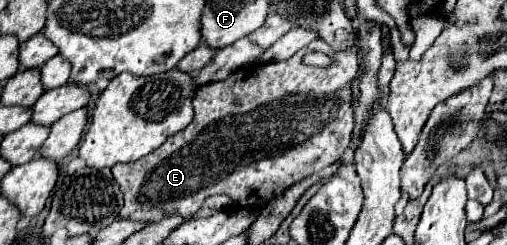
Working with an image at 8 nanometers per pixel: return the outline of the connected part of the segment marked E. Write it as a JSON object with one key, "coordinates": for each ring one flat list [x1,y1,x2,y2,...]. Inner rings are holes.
{"coordinates":[[314,40,314,44,298,50,288,60,254,64,230,74,226,80,200,86,194,96,194,120,186,130,170,136,156,152,136,162,112,168,112,174,124,192,124,208,120,216,126,220,146,222,162,220,174,212,180,216,192,216,198,212,206,196,220,192,234,196,238,208,260,208,292,184,336,164,352,142,352,80,356,76,358,56,352,48,336,52,326,42],[312,50,332,54,334,64,330,68,306,68,302,56],[234,98,238,98,240,104,234,104]]}

